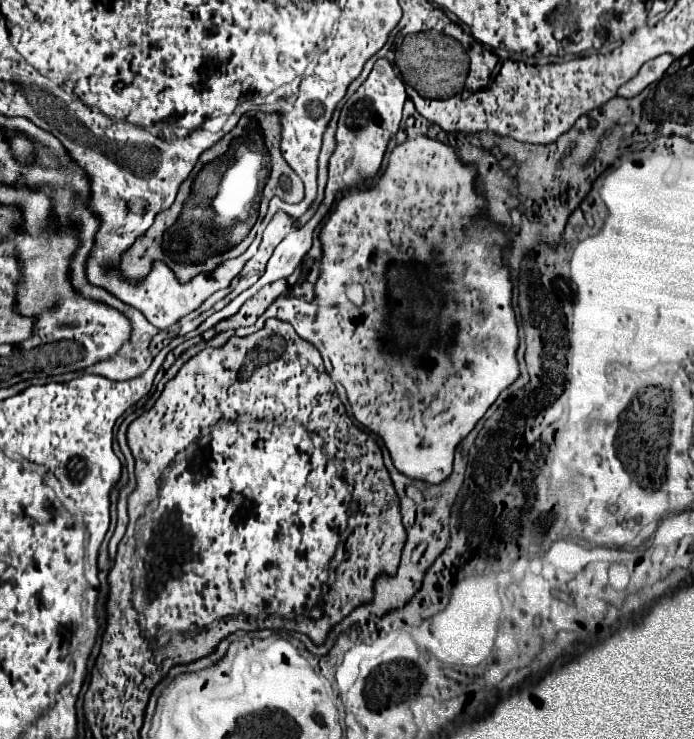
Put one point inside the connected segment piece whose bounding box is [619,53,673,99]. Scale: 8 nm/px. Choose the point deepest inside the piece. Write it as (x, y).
(653, 70)

